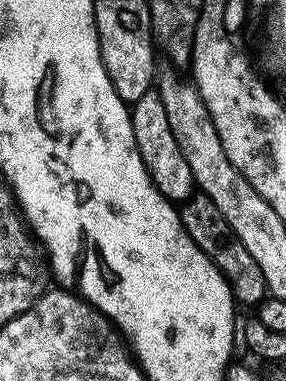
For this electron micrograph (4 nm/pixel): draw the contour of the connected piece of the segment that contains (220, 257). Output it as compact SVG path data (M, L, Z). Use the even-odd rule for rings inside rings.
M196 192L179 207L179 211L182 224L186 232L190 232L194 244L198 244L198 248L202 248L202 252L206 252L206 256L210 256L212 263L224 273L225 280L232 288L233 299L241 307L242 305L259 307L268 294L268 285L262 276L262 268L254 264L254 256L250 256L250 252L246 252L246 247L242 245L242 240L234 236L234 228L226 224L214 200L210 200L204 193Z

